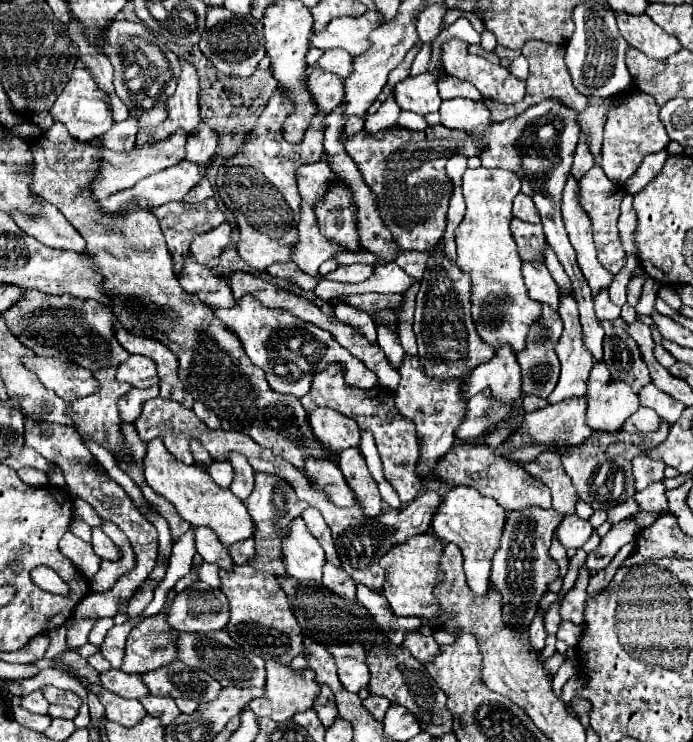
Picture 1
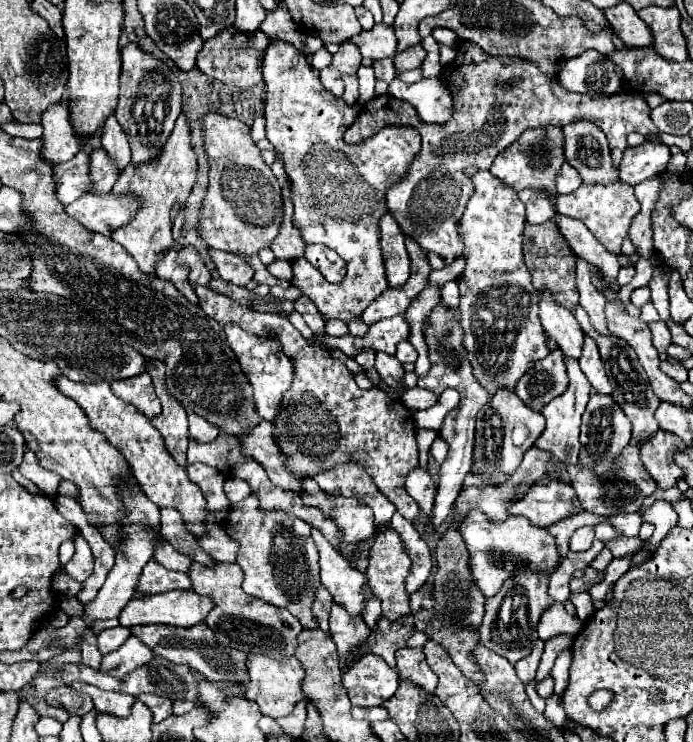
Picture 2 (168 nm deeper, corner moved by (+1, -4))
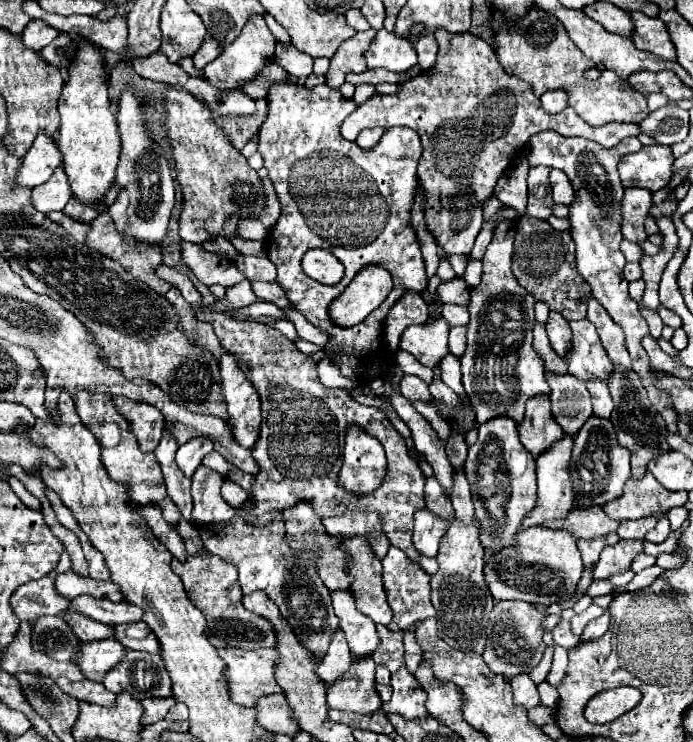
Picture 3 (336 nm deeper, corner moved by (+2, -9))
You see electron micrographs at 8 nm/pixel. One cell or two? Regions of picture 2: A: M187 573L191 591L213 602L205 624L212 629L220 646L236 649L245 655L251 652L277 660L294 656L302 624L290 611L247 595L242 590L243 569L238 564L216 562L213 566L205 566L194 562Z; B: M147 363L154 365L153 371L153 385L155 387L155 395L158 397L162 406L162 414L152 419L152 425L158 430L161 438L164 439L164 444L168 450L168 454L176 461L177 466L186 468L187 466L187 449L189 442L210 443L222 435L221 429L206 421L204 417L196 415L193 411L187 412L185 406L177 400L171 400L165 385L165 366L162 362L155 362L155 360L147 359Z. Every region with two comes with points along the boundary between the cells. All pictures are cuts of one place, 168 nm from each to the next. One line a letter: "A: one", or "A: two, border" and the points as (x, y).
A: one
B: two, border (187, 412), (187, 439), (189, 441)

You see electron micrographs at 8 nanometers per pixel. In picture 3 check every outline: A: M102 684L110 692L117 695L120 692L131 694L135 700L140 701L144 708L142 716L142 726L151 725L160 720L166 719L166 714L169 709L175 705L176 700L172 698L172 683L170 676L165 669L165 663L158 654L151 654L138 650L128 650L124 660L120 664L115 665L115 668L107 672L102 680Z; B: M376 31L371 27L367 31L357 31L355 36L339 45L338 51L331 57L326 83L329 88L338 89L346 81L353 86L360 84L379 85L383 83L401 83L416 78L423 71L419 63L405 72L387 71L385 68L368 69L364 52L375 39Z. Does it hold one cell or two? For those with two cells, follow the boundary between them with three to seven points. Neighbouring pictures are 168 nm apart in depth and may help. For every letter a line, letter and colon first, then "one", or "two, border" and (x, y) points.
A: two, border (171, 697), (144, 697), (140, 701)
B: two, border (368, 69), (359, 72), (349, 72), (345, 76), (346, 80)

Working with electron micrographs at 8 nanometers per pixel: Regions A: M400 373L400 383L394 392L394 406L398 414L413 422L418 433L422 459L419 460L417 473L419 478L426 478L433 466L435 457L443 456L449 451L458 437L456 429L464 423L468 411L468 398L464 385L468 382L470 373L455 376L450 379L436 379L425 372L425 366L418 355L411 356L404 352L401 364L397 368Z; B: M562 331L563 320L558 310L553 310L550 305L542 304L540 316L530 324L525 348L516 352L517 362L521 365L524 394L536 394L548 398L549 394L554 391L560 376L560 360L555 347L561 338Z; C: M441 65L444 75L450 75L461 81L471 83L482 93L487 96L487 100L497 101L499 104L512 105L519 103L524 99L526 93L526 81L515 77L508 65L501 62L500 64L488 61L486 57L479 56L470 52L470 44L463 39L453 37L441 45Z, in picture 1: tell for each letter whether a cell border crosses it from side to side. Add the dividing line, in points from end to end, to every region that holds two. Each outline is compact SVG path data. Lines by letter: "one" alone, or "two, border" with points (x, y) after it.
A: one
B: one
C: one

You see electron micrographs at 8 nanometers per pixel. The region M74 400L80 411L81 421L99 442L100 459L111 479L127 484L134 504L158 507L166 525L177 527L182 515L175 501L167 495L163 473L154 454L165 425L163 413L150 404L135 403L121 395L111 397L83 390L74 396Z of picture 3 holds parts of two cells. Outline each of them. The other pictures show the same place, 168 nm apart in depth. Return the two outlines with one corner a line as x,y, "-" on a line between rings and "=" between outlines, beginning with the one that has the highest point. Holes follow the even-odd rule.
79,391
74,396
76,406
80,411
83,424
93,432
100,445
100,459
112,480
125,483
130,489
130,498
134,504
140,506
158,507
162,511
162,519
166,525
177,527
182,520
179,508
175,501
167,495
163,473
157,462
154,451
144,451
138,439
132,435
128,420
116,411
115,403
110,395
95,392
=
124,396
112,397
116,411
128,420
132,435
138,439
144,451
154,451
159,445
164,428
164,416
159,409
147,403
135,403
134,400
124,399

